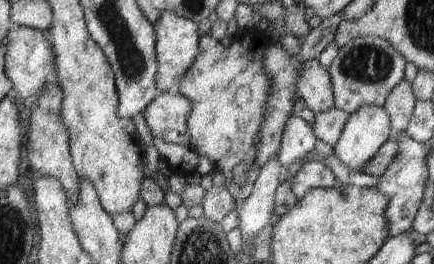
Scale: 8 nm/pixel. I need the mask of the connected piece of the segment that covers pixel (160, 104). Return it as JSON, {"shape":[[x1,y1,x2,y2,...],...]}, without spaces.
{"shape":[[178,91,159,93,141,112,153,138,167,143,188,145,191,139,187,118,192,110,190,101]]}

